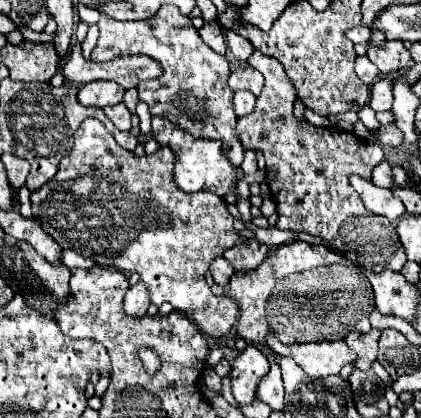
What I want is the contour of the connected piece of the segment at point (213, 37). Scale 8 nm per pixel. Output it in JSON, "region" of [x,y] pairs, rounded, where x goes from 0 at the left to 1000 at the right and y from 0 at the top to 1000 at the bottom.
{"region":[[[487,55],[477,69],[473,69],[473,84],[477,93],[511,122],[520,127],[534,127],[534,98],[530,98],[530,79],[525,79],[525,65],[520,55]]]}

